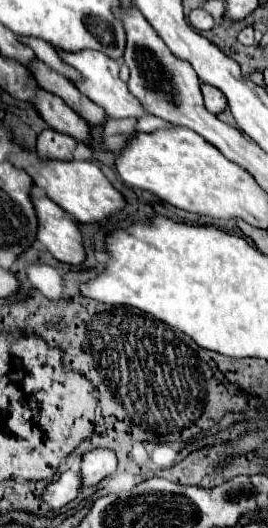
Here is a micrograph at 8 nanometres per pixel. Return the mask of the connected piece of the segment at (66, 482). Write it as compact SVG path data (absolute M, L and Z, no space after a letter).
M65 471L57 481L47 485L47 491L41 495L41 499L53 509L59 511L63 505L73 501L79 495L79 473L77 471Z

